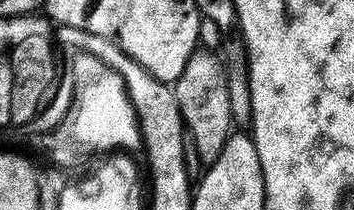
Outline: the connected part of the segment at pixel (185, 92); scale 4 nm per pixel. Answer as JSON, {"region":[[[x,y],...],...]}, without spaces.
{"region":[[[195,49],[184,72],[180,72],[177,82],[173,83],[172,89],[189,134],[188,142],[192,147],[193,157],[195,154],[202,161],[203,167],[212,165],[232,133],[227,63],[213,50]]]}

